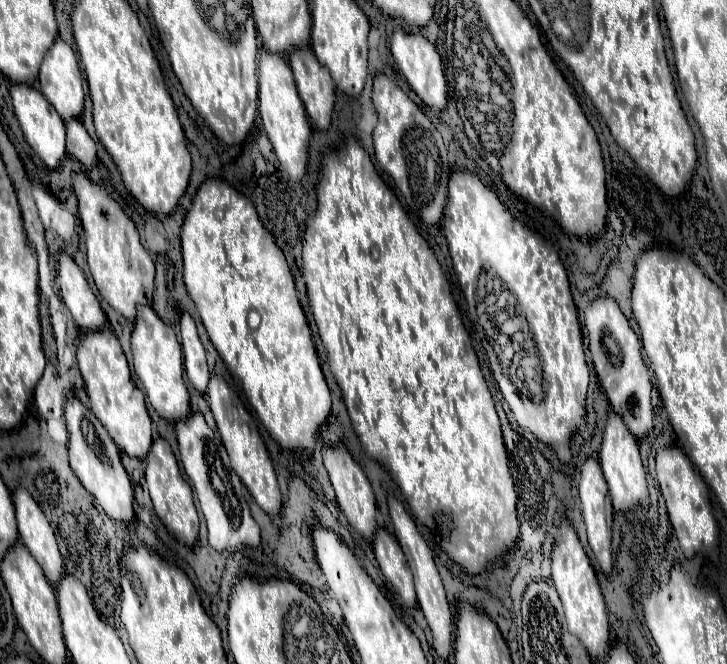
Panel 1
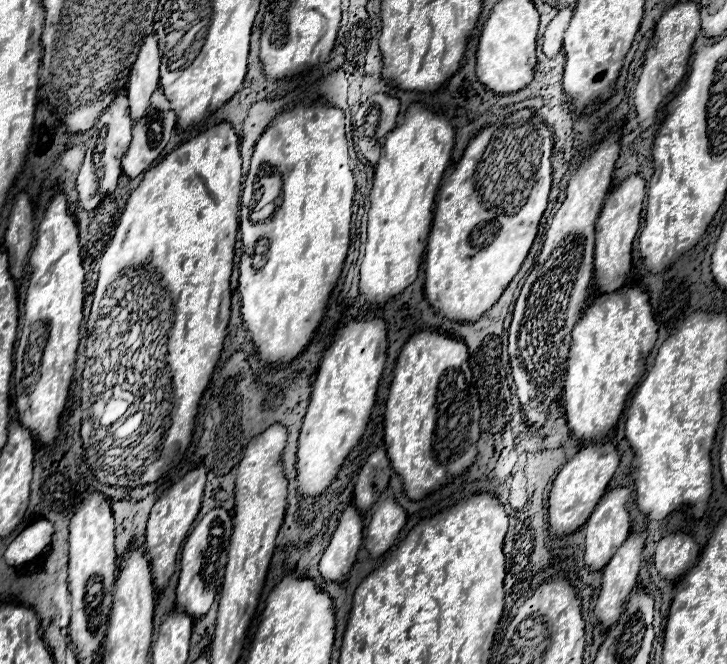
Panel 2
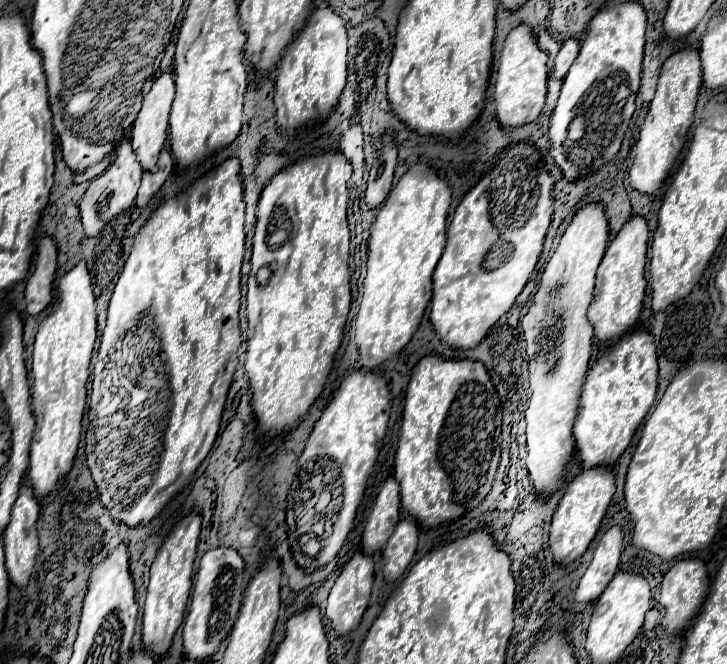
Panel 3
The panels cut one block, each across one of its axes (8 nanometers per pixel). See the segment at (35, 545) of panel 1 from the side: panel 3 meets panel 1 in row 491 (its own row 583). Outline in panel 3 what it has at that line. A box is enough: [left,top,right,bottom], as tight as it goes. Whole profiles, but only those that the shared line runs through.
[2,480,40,588]

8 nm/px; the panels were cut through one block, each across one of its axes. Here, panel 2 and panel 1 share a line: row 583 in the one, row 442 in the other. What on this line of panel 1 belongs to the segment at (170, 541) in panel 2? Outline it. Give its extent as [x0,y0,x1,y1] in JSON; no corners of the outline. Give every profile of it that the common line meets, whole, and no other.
[146,436,198,546]

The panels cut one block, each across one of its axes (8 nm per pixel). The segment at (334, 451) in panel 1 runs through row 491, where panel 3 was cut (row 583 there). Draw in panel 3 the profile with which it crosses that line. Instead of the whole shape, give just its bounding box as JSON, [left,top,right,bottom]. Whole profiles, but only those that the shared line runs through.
[326,552,374,634]

